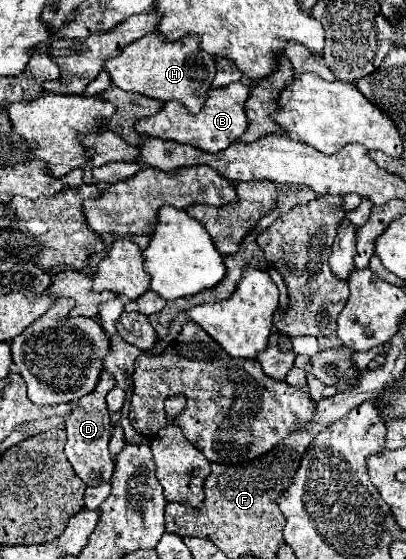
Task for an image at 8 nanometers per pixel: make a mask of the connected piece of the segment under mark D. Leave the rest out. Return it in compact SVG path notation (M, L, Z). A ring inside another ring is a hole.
M102 371L96 389L78 401L78 405L74 407L74 411L70 413L70 417L66 421L66 433L68 433L66 457L72 463L76 475L88 487L98 487L102 483L108 483L114 473L114 455L108 451L112 421L110 421L110 413L108 413L108 405L106 405L106 393L114 385L116 385L116 381L112 379L112 375L108 371Z

